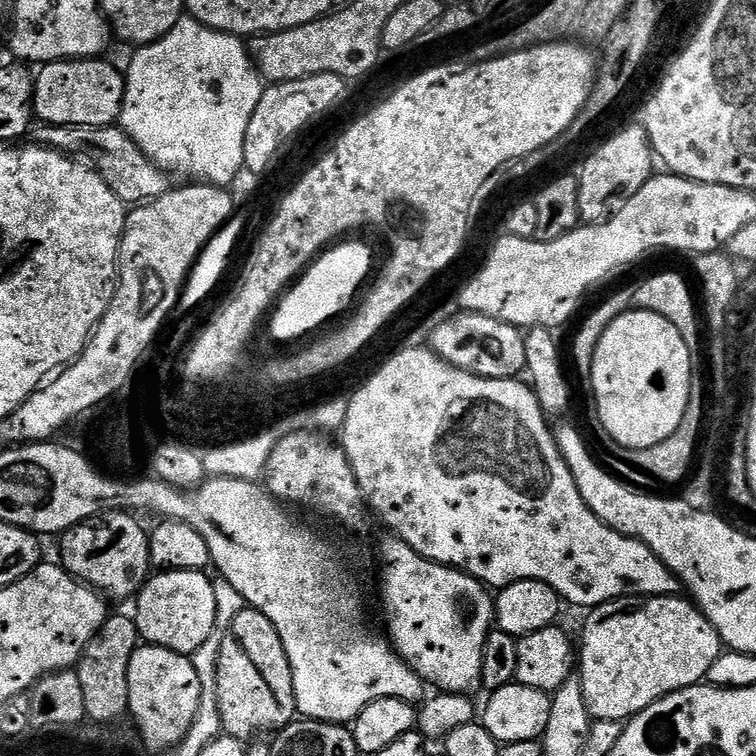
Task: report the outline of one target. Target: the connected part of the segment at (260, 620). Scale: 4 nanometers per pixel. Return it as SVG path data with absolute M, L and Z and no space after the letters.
M245 606L238 618L234 618L234 622L230 622L230 626L223 629L216 663L216 709L220 715L223 735L245 742L259 737L256 736L259 732L271 733L283 728L285 724L292 723L297 715L292 671L286 658L286 650L282 646L282 638L278 638L274 622L270 622L270 618L266 618L256 608Z

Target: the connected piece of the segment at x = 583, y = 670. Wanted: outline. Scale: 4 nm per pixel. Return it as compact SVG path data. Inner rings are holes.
M680 594L623 596L620 600L599 604L587 616L584 637L578 640L578 679L586 710L593 721L627 722L642 710L654 706L654 702L707 681L710 666L714 666L722 651L718 630L714 630L712 623L694 606L691 599Z

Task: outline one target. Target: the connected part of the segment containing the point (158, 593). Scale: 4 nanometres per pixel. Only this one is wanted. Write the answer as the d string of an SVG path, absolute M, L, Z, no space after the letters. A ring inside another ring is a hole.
M161 571L159 574L153 575L145 583L134 600L134 605L136 604L136 612L134 611L136 630L139 639L145 645L191 654L198 650L198 646L202 646L202 642L206 642L206 638L210 638L212 632L217 631L214 586L212 585L212 580L209 577L204 577L204 575L203 571Z

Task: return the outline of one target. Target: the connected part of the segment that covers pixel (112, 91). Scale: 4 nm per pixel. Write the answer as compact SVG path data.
M93 58L91 60L56 60L52 64L45 64L35 73L34 87L32 90L32 111L37 121L43 122L45 125L51 126L57 124L58 126L106 126L107 124L116 124L120 119L120 111L124 105L124 82L126 79L125 73L120 72L112 64L107 64L107 59Z

